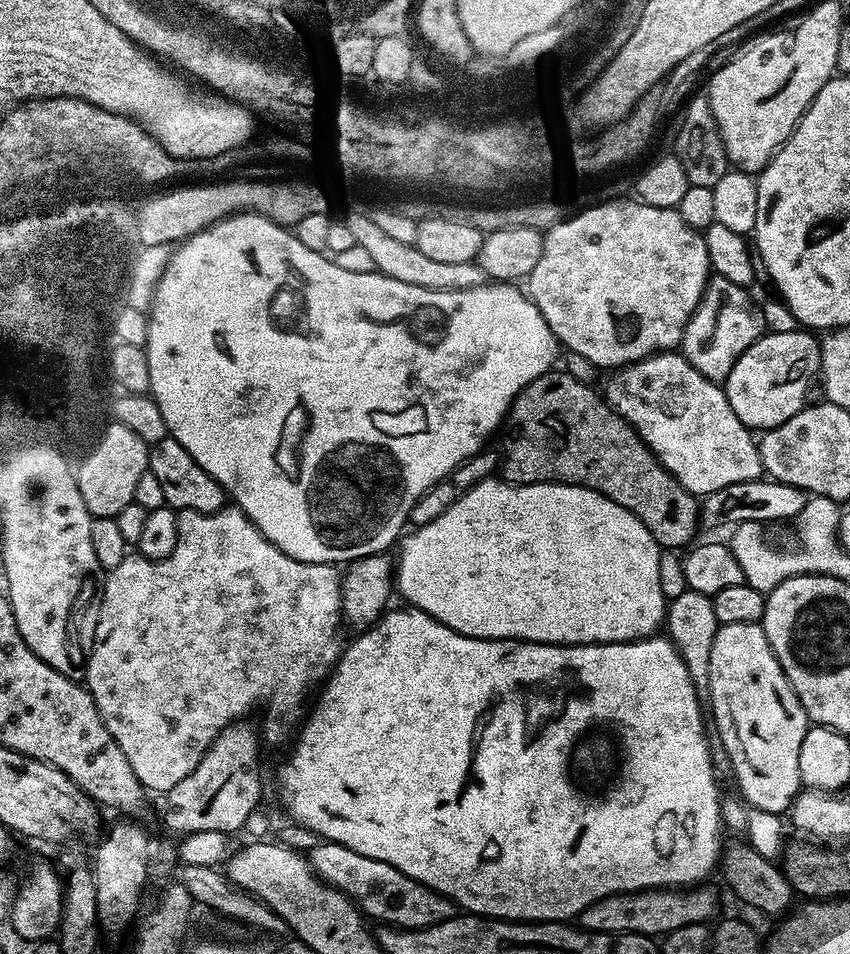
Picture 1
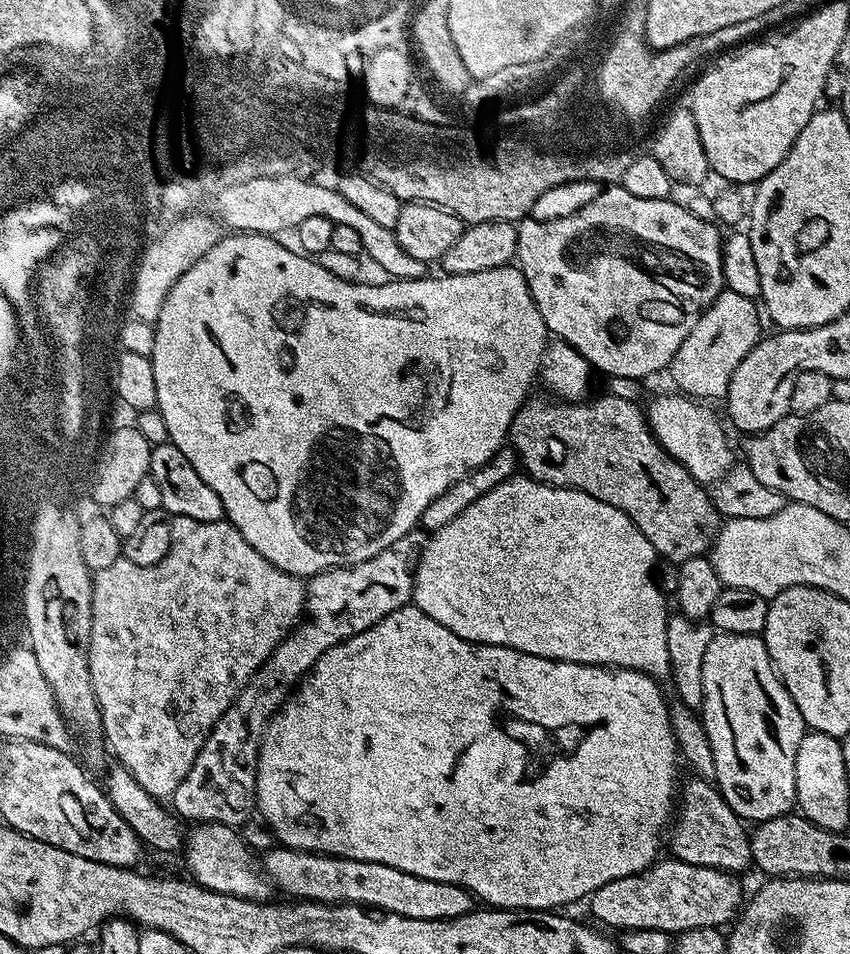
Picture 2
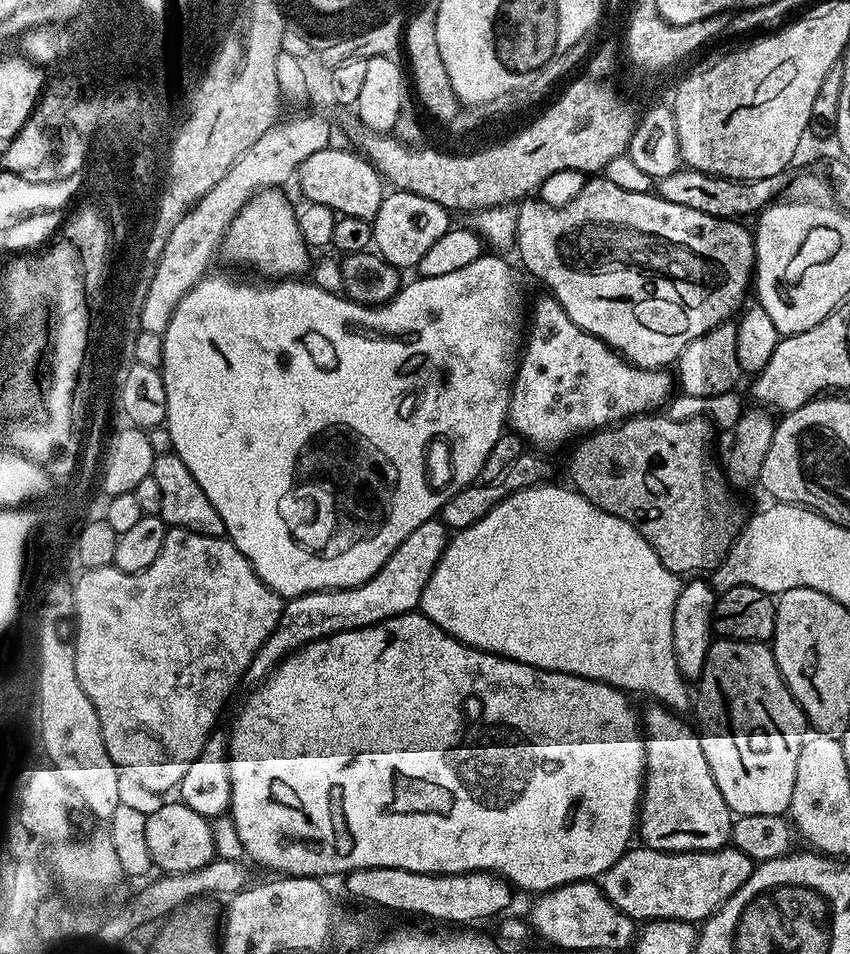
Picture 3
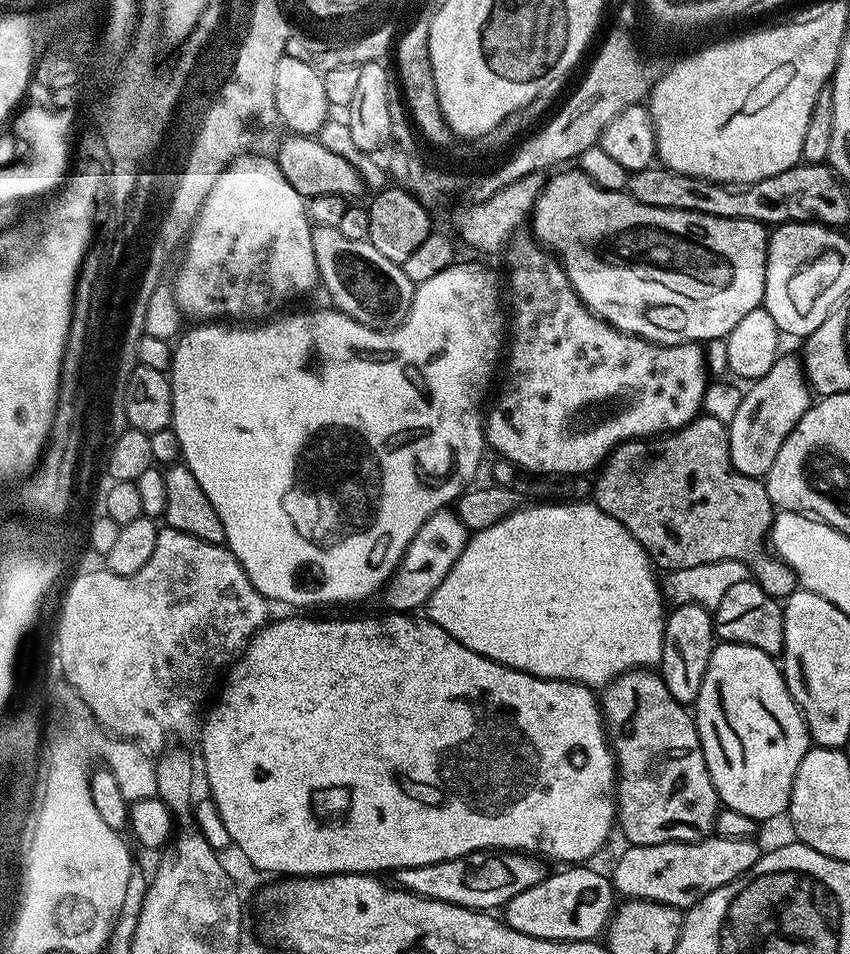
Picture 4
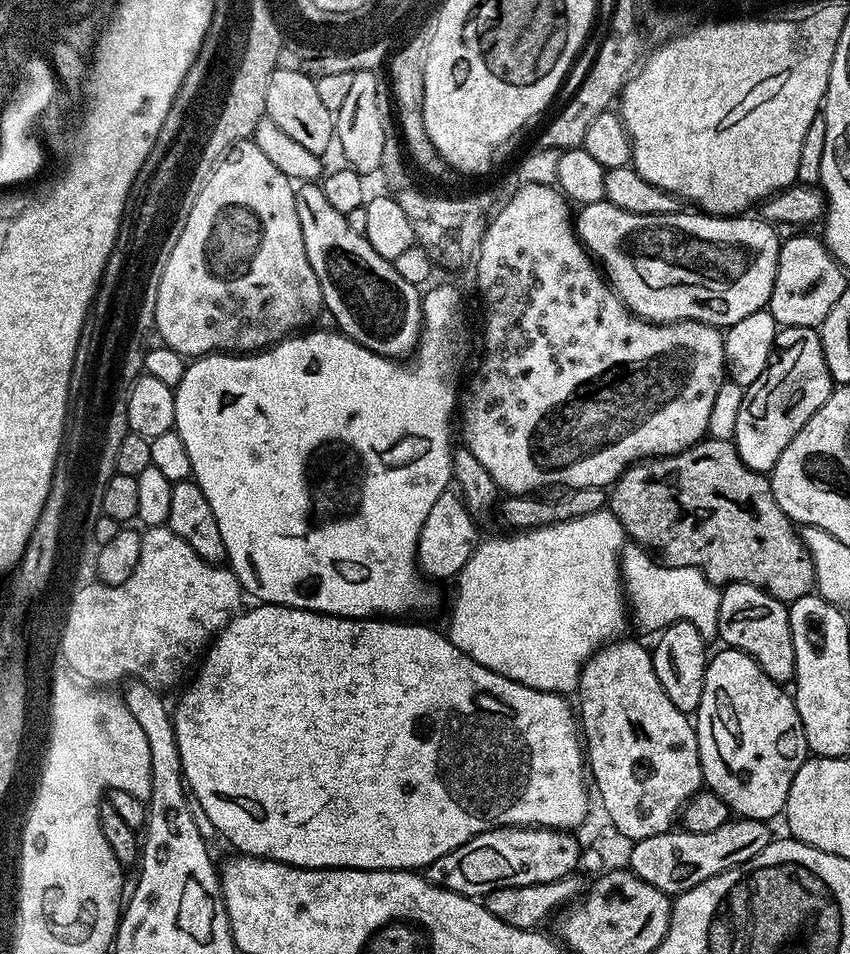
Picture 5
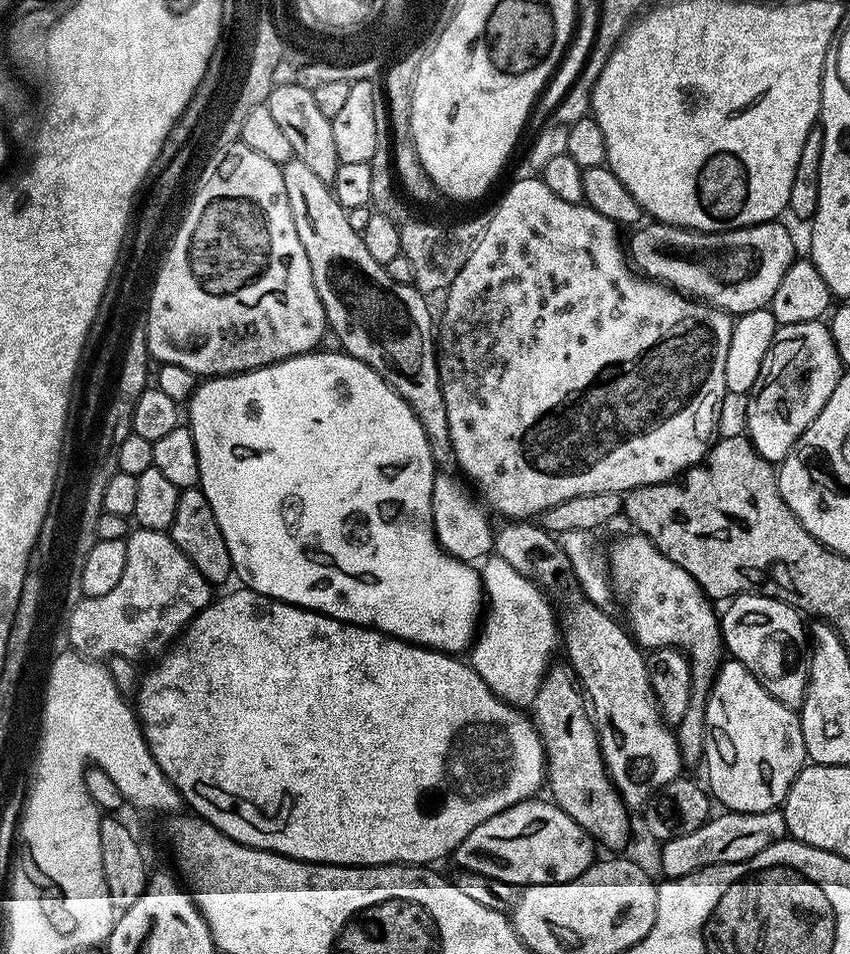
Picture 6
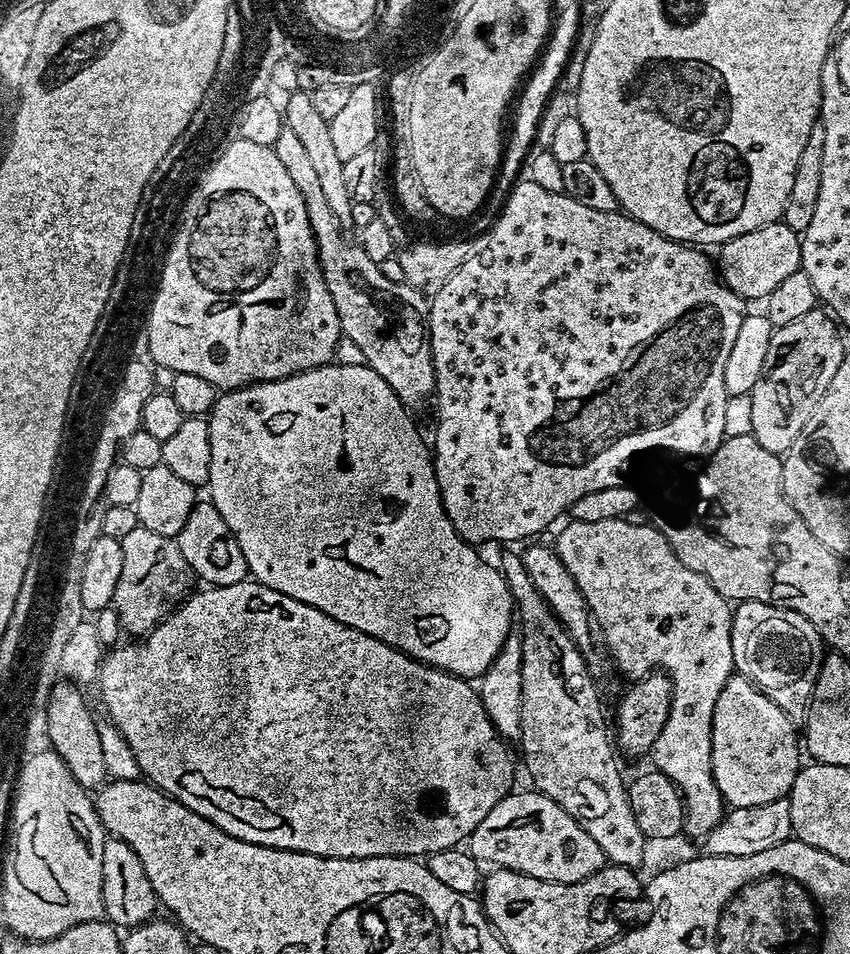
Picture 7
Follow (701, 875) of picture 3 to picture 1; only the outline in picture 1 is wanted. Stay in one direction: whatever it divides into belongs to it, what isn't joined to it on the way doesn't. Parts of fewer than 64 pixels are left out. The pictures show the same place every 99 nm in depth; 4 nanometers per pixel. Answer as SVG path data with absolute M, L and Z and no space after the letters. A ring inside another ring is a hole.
M692 886L687 890L654 888L647 892L621 892L602 898L580 913L578 924L589 932L633 932L663 938L678 930L678 926L707 925L715 912L716 896L708 886Z

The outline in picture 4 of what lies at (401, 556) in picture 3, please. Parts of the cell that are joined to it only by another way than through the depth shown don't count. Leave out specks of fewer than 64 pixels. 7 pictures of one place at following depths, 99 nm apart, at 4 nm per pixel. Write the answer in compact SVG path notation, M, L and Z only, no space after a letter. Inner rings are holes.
M441 510L426 518L426 522L422 522L418 534L414 534L410 546L405 550L392 579L382 589L382 597L392 607L389 609L396 614L412 614L423 609L434 590L442 586L442 578L446 578L454 562L458 562L462 550L468 545L469 535L468 528L462 526L455 511Z

